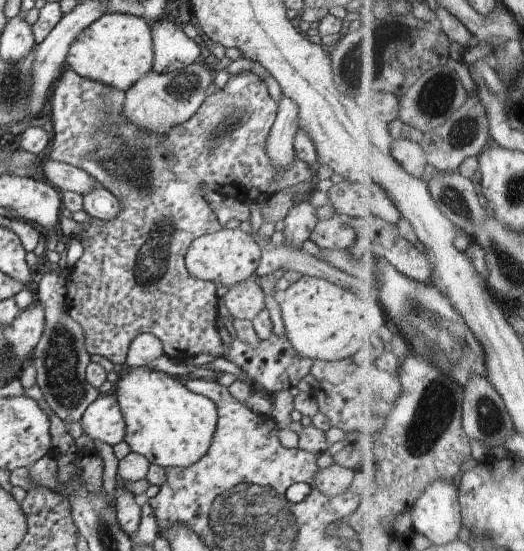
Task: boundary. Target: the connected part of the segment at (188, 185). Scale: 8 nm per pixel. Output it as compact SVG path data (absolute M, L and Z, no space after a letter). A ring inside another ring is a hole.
M66 67L58 79L54 83L51 97L49 98L51 105L51 121L52 121L52 147L50 151L50 158L56 161L62 161L64 163L73 165L74 167L86 171L88 175L92 175L100 185L104 186L120 203L120 213L110 219L110 221L104 221L104 219L98 219L98 217L90 217L88 221L78 223L82 225L82 231L78 238L83 245L83 254L71 267L67 279L67 293L65 298L65 307L68 315L84 331L84 343L86 344L86 351L90 355L98 354L102 357L106 357L116 367L119 365L126 365L127 353L129 345L132 340L144 332L152 333L160 339L163 343L164 354L179 362L184 362L192 359L198 353L208 353L212 357L222 356L222 339L220 338L220 332L218 331L217 318L218 312L218 295L216 295L216 289L218 285L213 281L196 279L190 275L188 268L185 264L185 255L188 251L188 247L194 239L202 237L204 234L210 234L211 232L217 232L223 227L216 217L216 214L211 209L211 205L208 204L204 195L204 187L200 187L200 181L204 179L204 169L200 167L200 163L206 161L206 167L210 169L210 143L216 147L214 149L214 173L216 173L216 181L214 181L214 187L216 187L216 193L224 193L224 195L230 195L230 197L238 197L242 201L262 201L268 199L278 191L294 187L302 182L315 183L315 170L314 167L304 163L300 157L294 157L294 163L290 169L282 169L282 167L272 167L270 165L270 157L268 157L268 151L266 151L266 143L268 143L268 135L270 135L270 129L275 122L277 116L277 103L268 94L268 88L263 82L263 79L254 74L252 70L242 71L236 75L231 75L223 89L218 90L216 93L209 95L204 103L198 108L198 111L192 115L191 119L185 121L173 129L170 129L166 135L158 135L158 133L148 133L144 127L138 127L130 121L126 121L124 117L124 100L125 92L116 89L116 87L110 87L106 83L100 83L100 81L92 81L92 79L86 79L81 75L78 75L72 68Z

